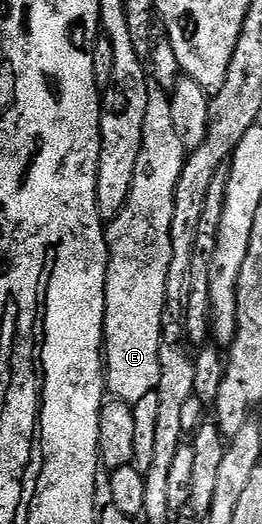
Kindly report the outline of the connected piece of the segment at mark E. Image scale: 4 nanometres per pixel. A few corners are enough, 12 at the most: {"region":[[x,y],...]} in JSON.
{"region":[[148,89],[124,209],[106,227],[104,387],[157,391],[174,190],[188,150]]}

